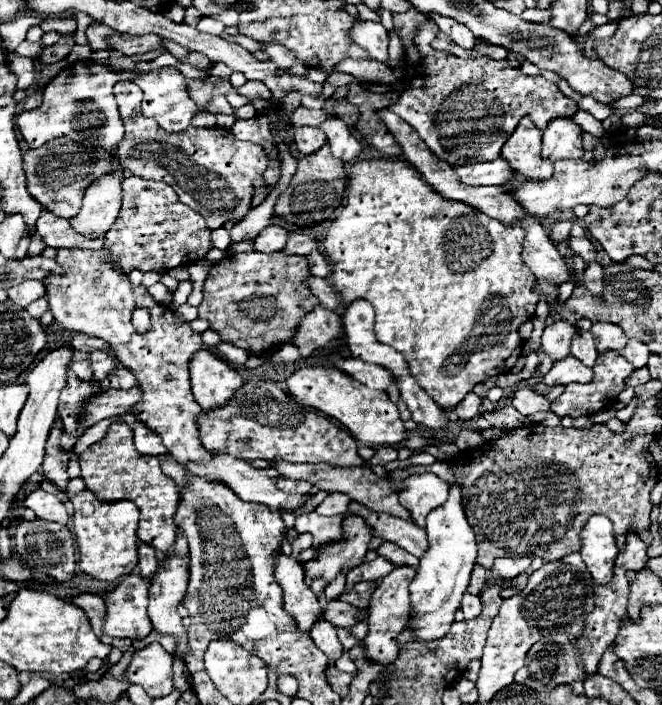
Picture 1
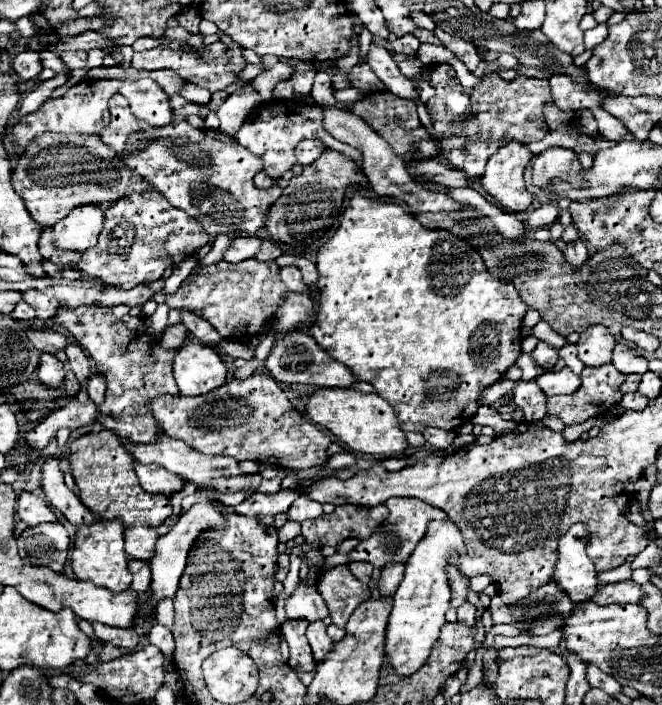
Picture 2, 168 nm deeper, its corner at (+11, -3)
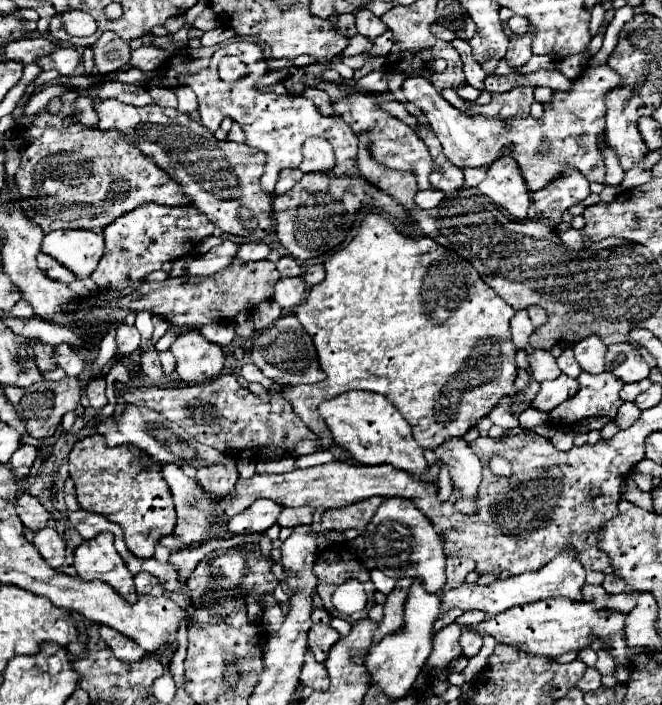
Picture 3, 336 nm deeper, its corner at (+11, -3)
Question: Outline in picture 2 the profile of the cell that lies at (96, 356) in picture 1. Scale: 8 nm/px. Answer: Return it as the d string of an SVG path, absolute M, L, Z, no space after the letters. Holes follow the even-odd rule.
M70 344L66 346L66 356L68 356L68 362L70 362L70 368L76 376L78 382L84 382L90 378L90 358L84 354L84 350L76 344Z

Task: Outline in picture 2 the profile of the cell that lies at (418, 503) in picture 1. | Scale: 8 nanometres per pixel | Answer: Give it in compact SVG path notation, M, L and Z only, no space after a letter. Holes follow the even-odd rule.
M390 498L386 502L388 508L388 518L376 528L372 538L362 540L352 552L350 560L364 560L370 562L374 568L384 568L388 564L406 564L410 554L414 552L416 544L426 536L428 522L432 520L448 520L448 516L438 510L428 506L426 502L420 502L418 498Z

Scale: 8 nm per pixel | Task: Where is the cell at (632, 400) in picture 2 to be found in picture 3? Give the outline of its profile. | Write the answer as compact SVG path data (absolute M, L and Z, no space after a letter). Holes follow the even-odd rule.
M624 402L618 410L618 416L616 416L616 424L624 430L628 428L632 422L636 422L640 418L640 408L634 404L634 402Z

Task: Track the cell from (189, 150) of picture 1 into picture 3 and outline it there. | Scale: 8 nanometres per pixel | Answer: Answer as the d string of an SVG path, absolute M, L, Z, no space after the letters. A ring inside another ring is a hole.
M100 100L96 102L96 112L100 116L100 130L118 130L158 168L164 168L178 182L184 196L188 196L190 206L206 214L222 232L244 236L252 242L260 242L270 232L272 198L260 188L266 162L260 150L230 140L220 142L210 130L176 108L162 108L158 104L138 108L118 100Z

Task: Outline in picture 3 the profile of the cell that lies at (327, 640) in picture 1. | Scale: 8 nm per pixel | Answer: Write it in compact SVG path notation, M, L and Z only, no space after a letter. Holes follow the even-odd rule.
M314 624L308 630L308 646L316 658L316 662L324 662L328 656L328 650L334 642L338 642L340 634L328 626L328 624Z

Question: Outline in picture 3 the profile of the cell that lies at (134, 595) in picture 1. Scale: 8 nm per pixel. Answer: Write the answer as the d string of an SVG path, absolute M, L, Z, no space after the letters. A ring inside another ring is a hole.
M100 626L98 632L100 632L102 640L108 644L108 648L114 652L114 656L120 658L120 660L136 662L136 660L140 660L146 654L134 640L122 636L120 632L116 632L116 630L108 628L108 626Z

